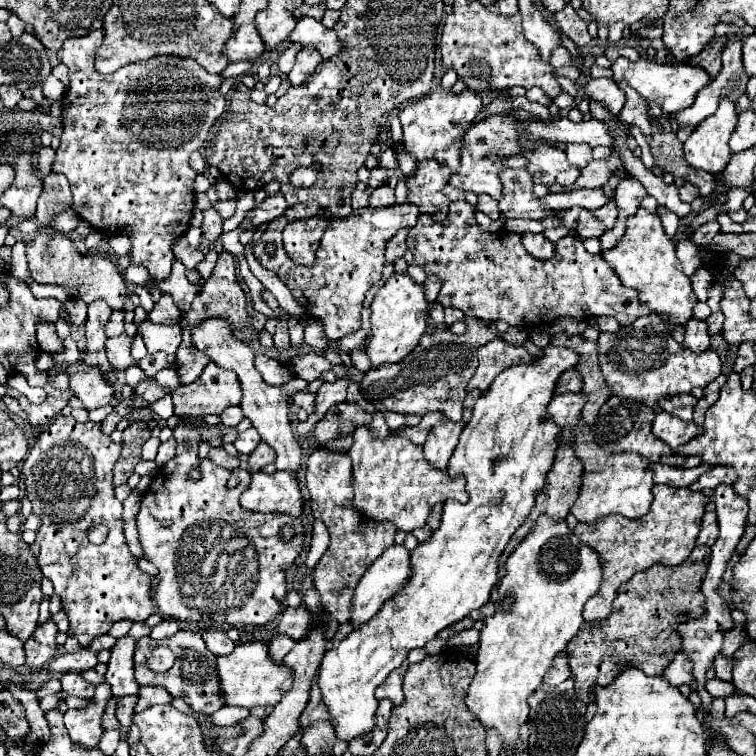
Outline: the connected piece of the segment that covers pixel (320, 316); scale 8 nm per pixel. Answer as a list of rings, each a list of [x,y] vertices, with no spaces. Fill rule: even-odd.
[[[298,203],[298,205],[290,207],[288,213],[280,215],[276,221],[268,223],[268,231],[254,245],[254,255],[262,267],[274,271],[280,277],[280,281],[292,291],[298,305],[310,317],[314,317],[322,323],[326,339],[338,341],[338,339],[342,339],[342,337],[346,337],[346,335],[350,335],[362,327],[360,309],[362,309],[366,291],[382,277],[386,241],[398,229],[414,227],[416,217],[418,217],[418,209],[412,203],[402,203],[402,205],[392,205],[386,209],[372,211],[368,221],[360,219],[358,215],[350,215],[350,217],[344,217],[336,223],[330,223],[322,235],[316,263],[310,267],[296,265],[284,253],[284,247],[282,247],[284,225],[290,221],[296,221],[300,217],[316,217],[316,215],[322,215],[322,207],[318,207],[316,203]],[[268,241],[276,243],[276,255],[274,257],[270,257],[264,251]]]

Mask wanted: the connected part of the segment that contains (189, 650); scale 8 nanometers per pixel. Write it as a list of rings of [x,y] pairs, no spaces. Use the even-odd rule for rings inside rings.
[[[178,631],[174,637],[170,637],[166,641],[158,641],[158,643],[154,643],[150,637],[140,639],[136,643],[136,653],[134,653],[134,675],[136,675],[136,681],[140,687],[144,687],[144,685],[164,687],[172,697],[184,699],[192,707],[194,713],[212,715],[214,711],[218,711],[224,705],[220,679],[218,679],[218,671],[216,671],[216,655],[206,649],[206,645],[198,633]],[[154,645],[168,645],[172,651],[176,651],[176,663],[170,671],[154,673],[148,669],[146,655],[152,651]]]

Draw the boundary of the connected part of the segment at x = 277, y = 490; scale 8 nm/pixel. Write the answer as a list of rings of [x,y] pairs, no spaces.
[[[276,471],[272,475],[268,473],[254,473],[252,485],[242,493],[240,505],[248,511],[260,511],[260,513],[286,513],[290,517],[300,517],[304,511],[304,497],[300,491],[298,479],[288,471]]]

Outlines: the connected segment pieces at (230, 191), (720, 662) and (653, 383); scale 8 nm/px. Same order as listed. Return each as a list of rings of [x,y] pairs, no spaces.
[[[218,179],[218,183],[216,183],[216,191],[218,191],[218,197],[220,197],[222,201],[234,199],[234,197],[236,197],[236,193],[238,193],[232,185],[228,185],[228,181],[226,181],[226,179]]]
[[[718,655],[714,659],[714,669],[716,669],[716,677],[722,681],[732,681],[732,667],[734,667],[734,659],[728,659],[724,655]]]
[[[658,313],[636,319],[632,327],[622,327],[620,333],[600,333],[598,347],[600,367],[612,393],[618,397],[638,399],[654,409],[658,409],[662,397],[690,393],[694,387],[704,387],[722,371],[722,361],[716,351],[706,349],[704,353],[694,353],[684,345],[678,345]]]

